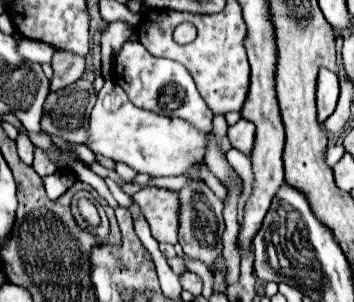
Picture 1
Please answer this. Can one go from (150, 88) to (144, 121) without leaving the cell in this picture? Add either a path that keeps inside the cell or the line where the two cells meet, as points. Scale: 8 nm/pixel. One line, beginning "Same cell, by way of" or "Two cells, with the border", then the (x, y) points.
Two cells, with the border (113, 80), (125, 90), (129, 100), (135, 106), (143, 110), (156, 112), (157, 114), (186, 120), (189, 124), (192, 124), (192, 127), (198, 130)

